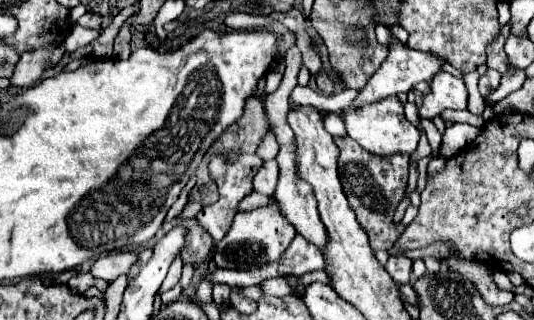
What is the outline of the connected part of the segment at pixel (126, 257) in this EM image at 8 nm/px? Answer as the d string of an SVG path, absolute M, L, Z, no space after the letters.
M115 252L115 254L107 254L107 256L101 256L97 258L93 264L91 264L91 274L93 278L101 278L105 282L113 282L117 280L121 274L129 274L131 266L139 260L139 256L135 252Z

